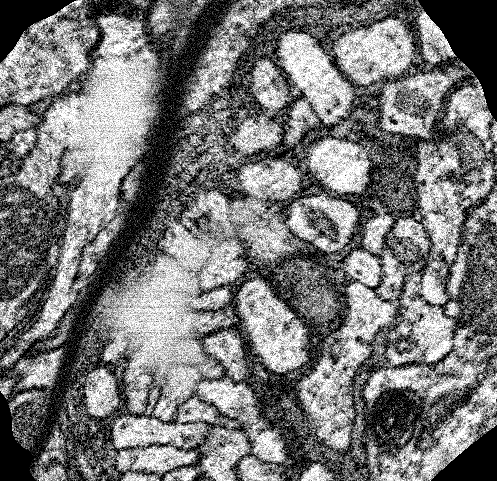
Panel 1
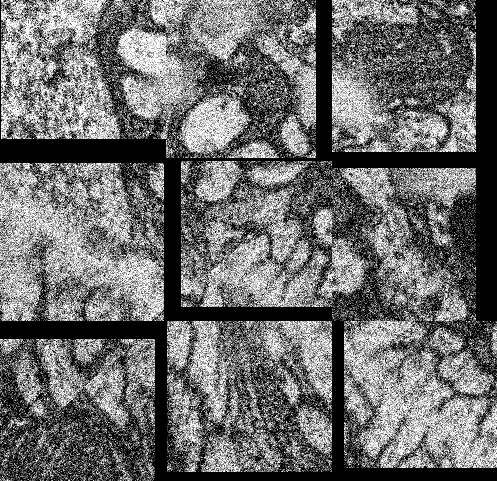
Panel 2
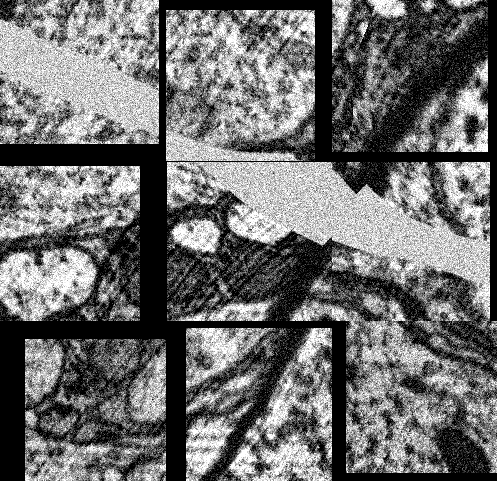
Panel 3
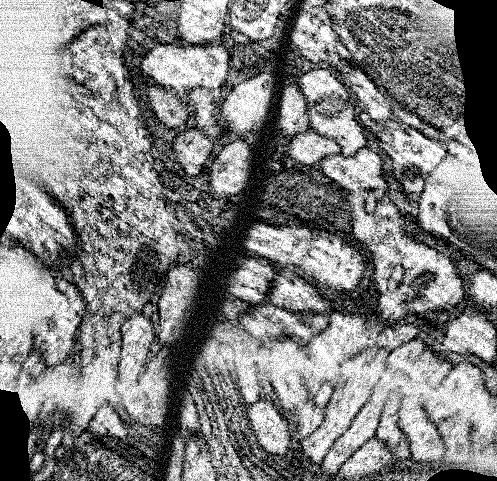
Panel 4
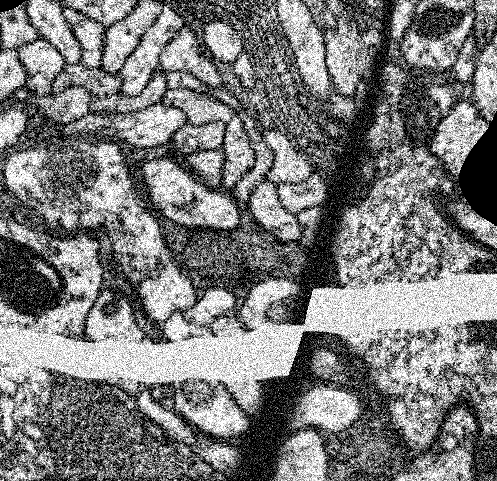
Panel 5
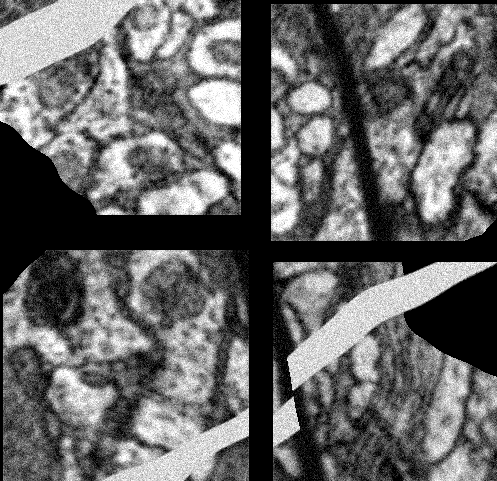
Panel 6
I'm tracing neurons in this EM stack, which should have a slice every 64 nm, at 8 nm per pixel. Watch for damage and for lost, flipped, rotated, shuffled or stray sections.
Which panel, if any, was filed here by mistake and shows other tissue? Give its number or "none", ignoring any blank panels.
3

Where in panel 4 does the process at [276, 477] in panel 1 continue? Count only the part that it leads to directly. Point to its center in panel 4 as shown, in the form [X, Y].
[412, 355]

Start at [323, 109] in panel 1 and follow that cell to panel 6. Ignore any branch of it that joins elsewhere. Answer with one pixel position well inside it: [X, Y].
[280, 211]

